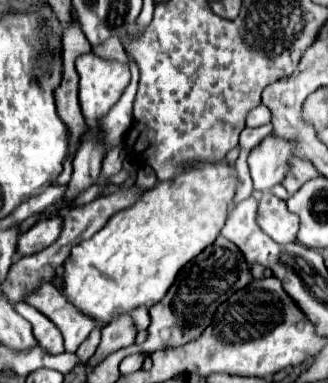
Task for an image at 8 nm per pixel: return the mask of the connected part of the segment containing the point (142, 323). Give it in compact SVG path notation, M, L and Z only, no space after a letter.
M142 306L142 308L136 308L134 312L130 312L130 316L132 316L132 320L134 320L134 326L136 326L136 330L138 330L138 332L148 328L148 324L150 324L150 316L148 316L148 308L146 308L146 306Z

